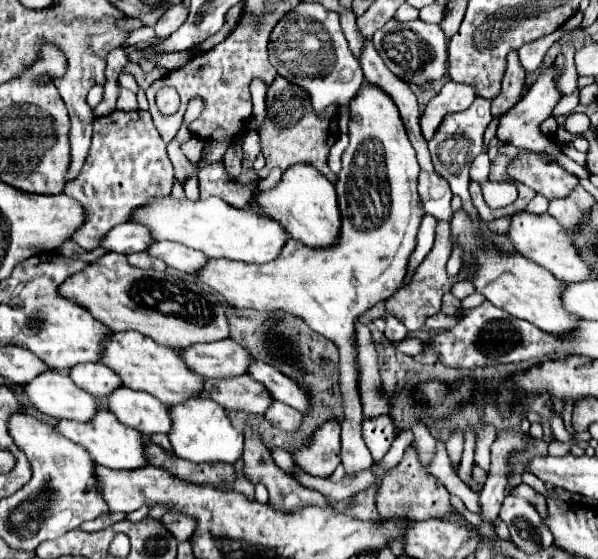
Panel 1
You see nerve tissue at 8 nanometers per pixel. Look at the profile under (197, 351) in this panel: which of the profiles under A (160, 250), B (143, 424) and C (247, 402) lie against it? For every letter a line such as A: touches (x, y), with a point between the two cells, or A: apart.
A: apart
B: apart
C: touches (226, 378)

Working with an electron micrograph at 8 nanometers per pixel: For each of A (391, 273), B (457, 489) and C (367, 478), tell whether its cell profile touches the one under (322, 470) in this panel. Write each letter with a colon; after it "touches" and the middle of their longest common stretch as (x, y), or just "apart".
A: touches (340, 442)
B: apart
C: touches (310, 473)

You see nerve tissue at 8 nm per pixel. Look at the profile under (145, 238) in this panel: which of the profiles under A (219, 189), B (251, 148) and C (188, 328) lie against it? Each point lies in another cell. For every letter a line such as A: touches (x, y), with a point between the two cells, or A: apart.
A: apart
B: apart
C: touches (118, 253)

